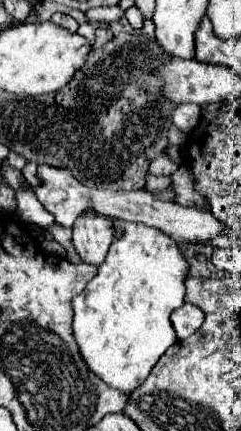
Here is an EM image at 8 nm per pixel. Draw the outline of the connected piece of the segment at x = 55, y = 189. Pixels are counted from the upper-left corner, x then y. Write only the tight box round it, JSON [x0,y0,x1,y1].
[35,165,225,241]

